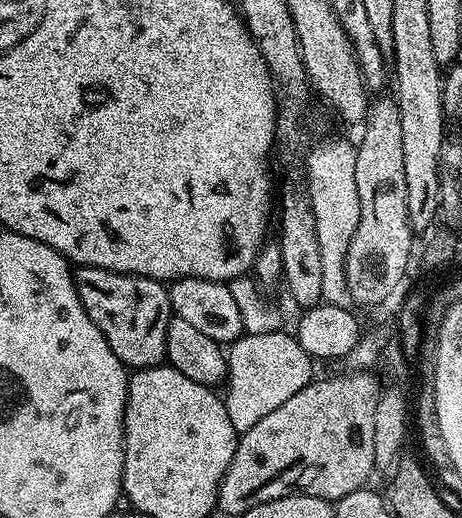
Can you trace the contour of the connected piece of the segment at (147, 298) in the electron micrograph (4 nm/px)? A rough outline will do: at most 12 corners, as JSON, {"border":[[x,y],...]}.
{"border":[[86,266],[85,314],[122,364],[164,363],[164,281]]}

